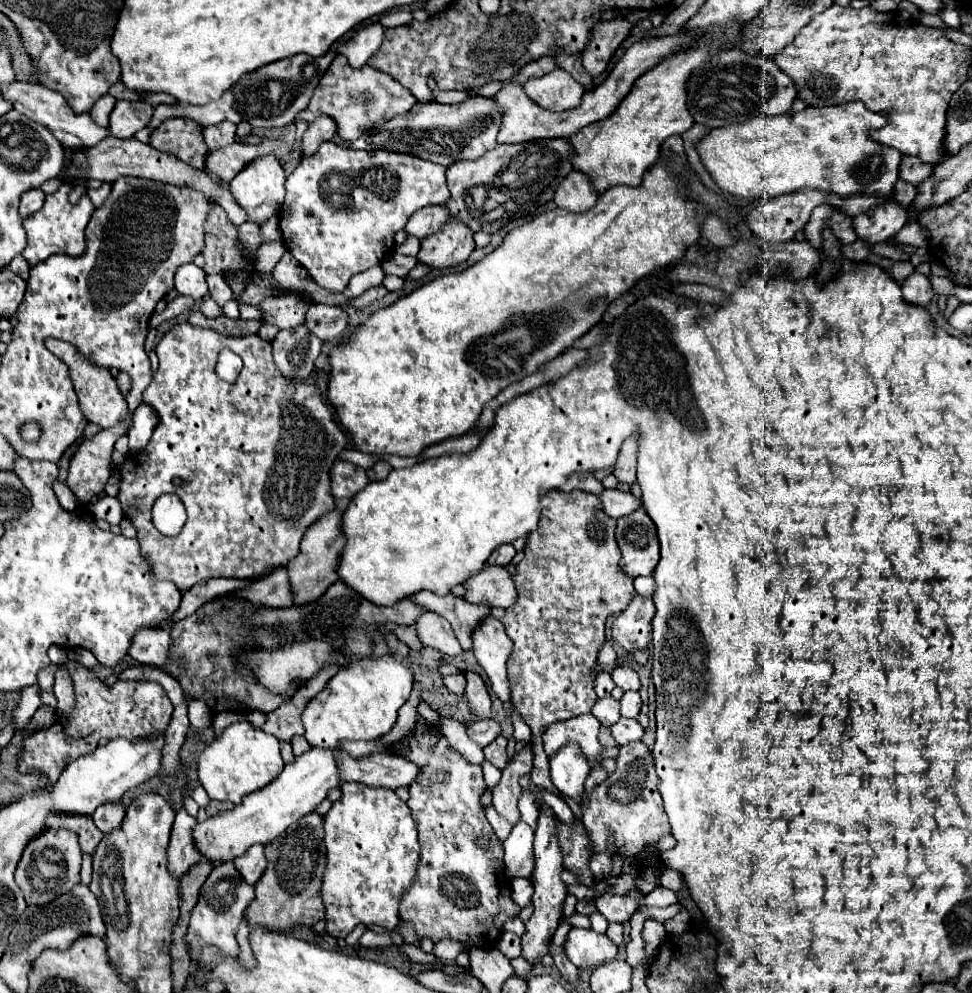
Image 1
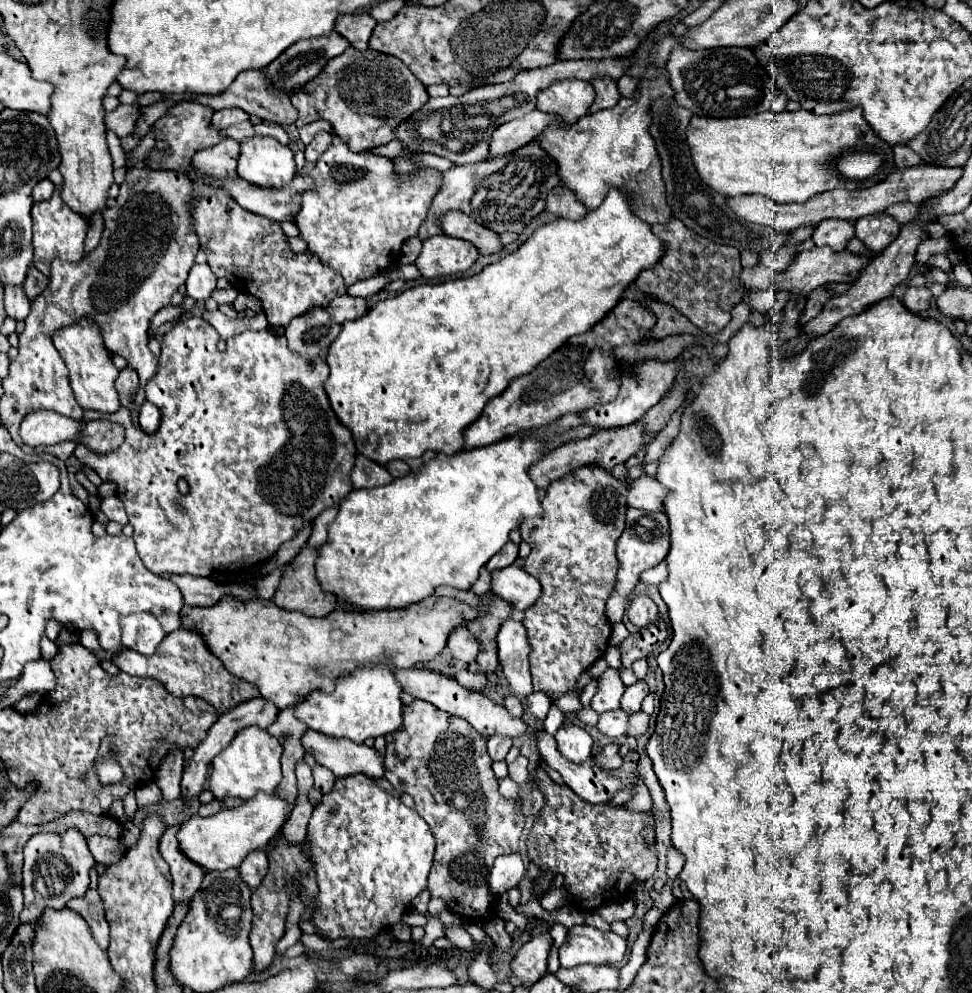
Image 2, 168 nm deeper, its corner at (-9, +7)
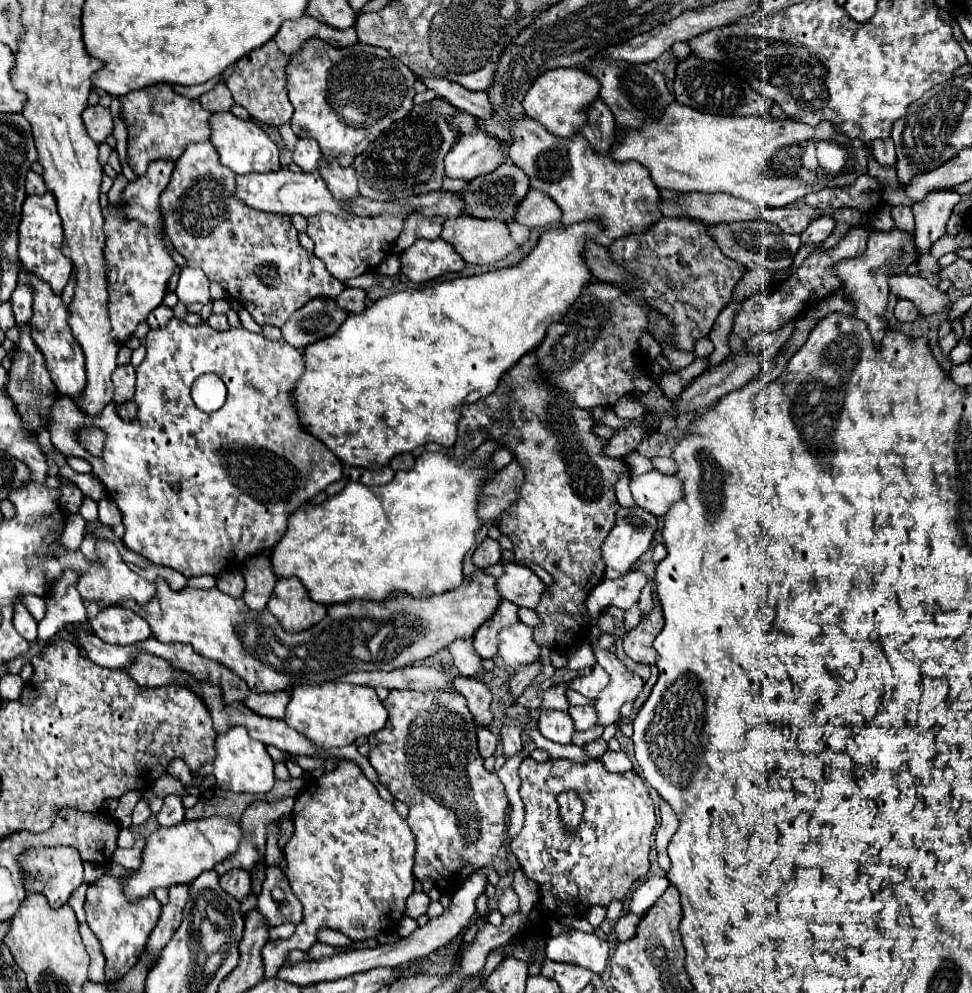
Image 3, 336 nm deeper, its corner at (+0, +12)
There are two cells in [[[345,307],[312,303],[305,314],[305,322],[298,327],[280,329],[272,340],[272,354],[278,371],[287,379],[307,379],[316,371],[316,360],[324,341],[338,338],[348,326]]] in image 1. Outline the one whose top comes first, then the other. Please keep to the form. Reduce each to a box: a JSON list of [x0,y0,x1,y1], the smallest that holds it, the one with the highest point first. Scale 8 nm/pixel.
[[304,303,348,342],[272,324,323,379]]

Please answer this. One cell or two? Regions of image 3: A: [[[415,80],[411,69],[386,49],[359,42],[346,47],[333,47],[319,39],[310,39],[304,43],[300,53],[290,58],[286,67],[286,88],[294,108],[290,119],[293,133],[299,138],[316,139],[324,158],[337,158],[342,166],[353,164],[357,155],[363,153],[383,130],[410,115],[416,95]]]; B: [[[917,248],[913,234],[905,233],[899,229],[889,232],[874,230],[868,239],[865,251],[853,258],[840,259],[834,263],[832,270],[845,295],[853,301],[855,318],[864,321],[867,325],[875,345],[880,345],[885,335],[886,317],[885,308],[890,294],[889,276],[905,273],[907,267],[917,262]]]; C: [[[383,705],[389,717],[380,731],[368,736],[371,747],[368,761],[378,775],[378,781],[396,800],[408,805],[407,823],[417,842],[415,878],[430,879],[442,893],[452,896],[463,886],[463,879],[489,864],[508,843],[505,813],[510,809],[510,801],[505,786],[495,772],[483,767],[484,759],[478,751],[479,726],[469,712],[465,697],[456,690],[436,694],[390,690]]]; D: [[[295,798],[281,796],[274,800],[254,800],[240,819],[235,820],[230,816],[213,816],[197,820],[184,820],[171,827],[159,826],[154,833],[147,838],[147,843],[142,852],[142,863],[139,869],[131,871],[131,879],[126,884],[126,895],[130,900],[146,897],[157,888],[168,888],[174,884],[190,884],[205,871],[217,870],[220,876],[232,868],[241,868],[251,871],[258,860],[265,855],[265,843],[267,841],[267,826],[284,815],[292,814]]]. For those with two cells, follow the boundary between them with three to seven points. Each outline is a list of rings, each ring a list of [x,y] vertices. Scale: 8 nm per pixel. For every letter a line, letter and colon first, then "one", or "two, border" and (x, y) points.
A: one
B: one
C: one
D: two, border (239, 819), (240, 827), (243, 830), (243, 837), (235, 852), (219, 862), (214, 869)

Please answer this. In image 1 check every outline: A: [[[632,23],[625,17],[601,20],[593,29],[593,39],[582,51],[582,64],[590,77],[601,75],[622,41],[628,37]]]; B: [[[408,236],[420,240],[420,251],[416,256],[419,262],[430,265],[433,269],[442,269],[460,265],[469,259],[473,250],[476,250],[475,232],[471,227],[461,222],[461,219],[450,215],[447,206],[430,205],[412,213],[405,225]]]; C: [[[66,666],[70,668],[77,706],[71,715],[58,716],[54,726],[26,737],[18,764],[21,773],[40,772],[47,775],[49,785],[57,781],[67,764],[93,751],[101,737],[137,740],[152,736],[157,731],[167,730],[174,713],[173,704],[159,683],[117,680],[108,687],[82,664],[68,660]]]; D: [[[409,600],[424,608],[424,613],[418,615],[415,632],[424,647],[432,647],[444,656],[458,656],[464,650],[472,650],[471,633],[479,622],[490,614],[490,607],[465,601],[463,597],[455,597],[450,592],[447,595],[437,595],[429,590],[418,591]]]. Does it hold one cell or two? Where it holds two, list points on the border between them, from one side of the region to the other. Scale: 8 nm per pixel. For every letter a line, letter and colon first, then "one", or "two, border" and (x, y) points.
A: one
B: two, border (450, 215), (440, 229), (420, 240)
C: one
D: two, border (424, 610), (437, 612), (450, 624), (454, 637), (463, 650)

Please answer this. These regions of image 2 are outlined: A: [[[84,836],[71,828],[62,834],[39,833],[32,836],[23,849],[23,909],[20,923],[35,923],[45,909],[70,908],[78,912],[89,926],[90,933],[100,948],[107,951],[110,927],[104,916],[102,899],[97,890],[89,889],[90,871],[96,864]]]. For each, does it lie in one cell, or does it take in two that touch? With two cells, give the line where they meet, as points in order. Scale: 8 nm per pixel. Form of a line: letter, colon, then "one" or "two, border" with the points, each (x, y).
A: two, border (89, 889), (78, 897), (73, 897), (67, 903), (67, 907)

